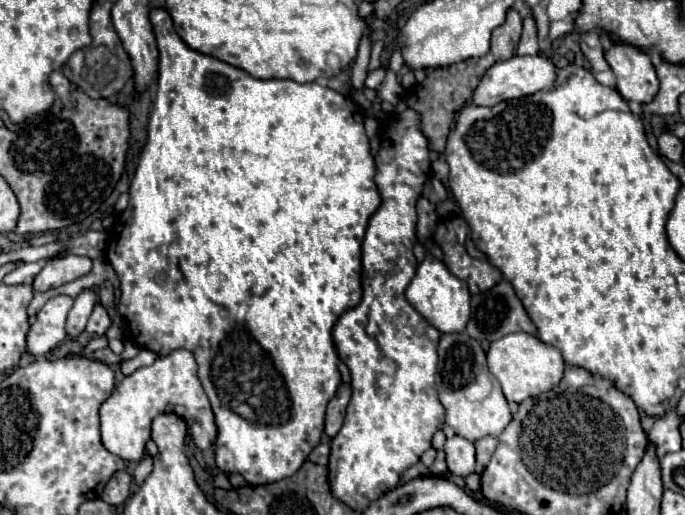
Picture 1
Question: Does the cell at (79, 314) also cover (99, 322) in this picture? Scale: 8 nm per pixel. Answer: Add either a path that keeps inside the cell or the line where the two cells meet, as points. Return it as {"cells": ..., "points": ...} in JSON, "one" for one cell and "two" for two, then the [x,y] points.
{"cells":"two","points":[[86,330],[87,322],[89,321],[91,314],[93,313],[93,308],[99,302]]}

